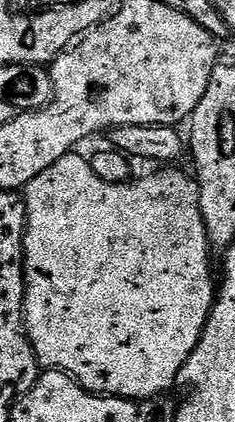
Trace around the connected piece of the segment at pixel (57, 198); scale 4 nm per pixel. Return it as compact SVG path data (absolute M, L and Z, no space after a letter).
M73 151L73 152L71 152L71 153L69 153L69 154L68 154L68 156L66 156L66 157L65 157L65 158L57 158L57 162L53 162L53 166L49 166L49 170L45 170L45 171L44 171L44 172L42 172L42 173L41 173L41 174L37 174L37 178L33 178L33 182L29 182L29 183L28 183L28 184L27 184L27 187L26 187L26 189L25 189L25 191L24 191L24 192L23 192L23 193L22 193L22 198L23 198L23 202L24 202L24 204L26 204L26 206L27 206L27 229L26 229L26 230L25 230L25 234L24 234L24 235L23 235L23 277L24 277L24 278L25 278L25 298L24 298L24 299L23 299L23 323L24 323L24 324L26 324L26 326L27 326L27 336L28 336L28 338L29 338L29 339L30 339L30 340L31 340L31 345L32 345L32 346L33 346L33 350L34 350L34 351L35 351L35 357L36 357L36 358L38 358L38 359L39 359L39 363L40 363L40 365L42 365L42 367L43 367L43 368L44 368L44 369L47 369L47 370L54 370L54 371L56 371L56 372L64 372L64 373L65 373L65 374L69 374L69 375L70 375L70 376L71 376L71 377L72 377L72 378L73 378L73 379L75 379L75 380L76 380L76 381L77 381L77 383L78 383L78 384L79 384L79 385L81 385L81 386L82 386L82 387L83 387L83 388L85 388L85 389L87 389L87 391L89 391L89 392L96 392L96 393L97 393L97 395L98 395L98 396L120 396L120 397L121 397L121 398L125 398L125 399L126 399L126 400L142 400L142 401L144 401L144 402L151 402L151 401L154 401L154 400L155 400L155 399L156 399L156 398L163 398L163 397L155 397L155 396L163 396L163 395L165 395L165 394L166 394L166 392L167 392L167 391L169 391L169 390L170 390L170 388L171 388L171 387L172 387L172 388L173 388L173 389L174 389L174 388L175 388L175 387L176 387L176 384L177 384L177 381L178 381L178 379L179 379L179 371L180 371L180 370L181 370L181 366L185 366L185 362L186 362L186 361L187 361L187 359L188 359L188 358L189 358L189 354L193 354L193 350L194 350L194 349L195 349L195 347L196 347L196 346L197 346L197 342L198 342L198 341L199 341L199 339L200 339L200 338L201 338L201 334L202 334L202 333L203 333L203 331L204 331L204 330L205 330L205 326L206 326L206 325L207 325L207 319L208 319L208 318L209 318L209 314L210 314L210 313L211 313L211 307L213 307L213 305L215 305L215 297L216 297L216 295L217 295L217 280L216 280L216 277L215 277L215 280L214 280L214 278L213 278L213 277L211 277L211 255L213 255L213 249L212 249L212 247L211 247L211 243L210 243L210 242L209 242L209 238L208 238L208 237L207 237L207 231L206 231L206 230L205 230L205 222L204 222L204 221L203 221L203 215L202 215L202 214L201 214L201 210L200 210L200 209L199 209L199 193L198 193L198 191L196 191L196 189L195 189L195 188L194 188L194 187L193 187L193 180L192 180L192 177L191 177L191 180L190 180L190 178L189 178L189 177L187 177L187 176L186 176L186 174L185 174L185 173L183 173L183 172L171 172L171 171L175 171L175 170L159 170L159 173L157 173L157 174L156 174L156 176L147 176L147 177L145 177L145 178L144 178L144 180L138 180L138 178L135 178L135 179L132 179L132 180L131 180L131 181L130 181L130 182L128 182L128 183L125 183L125 184L114 184L114 183L113 183L113 182L105 182L105 178L97 178L97 174L93 174L93 166L92 166L92 165L91 165L91 161L90 161L90 159L88 159L88 157L87 157L87 156L86 156L86 155L85 155L85 156L84 156L84 157L83 157L83 156L79 156L79 155L80 155L80 153L79 153L79 152L78 152L78 151Z

